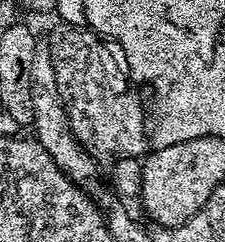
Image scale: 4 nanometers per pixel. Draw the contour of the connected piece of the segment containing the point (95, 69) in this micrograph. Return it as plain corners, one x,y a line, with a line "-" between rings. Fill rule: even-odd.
59,23
52,29
45,50
51,54
53,73
57,73
59,101
65,105
77,141
96,160
142,156
149,147
149,119
145,107
143,111
143,103
130,87
128,72
116,52
114,55
99,43
102,43
100,36
86,26

